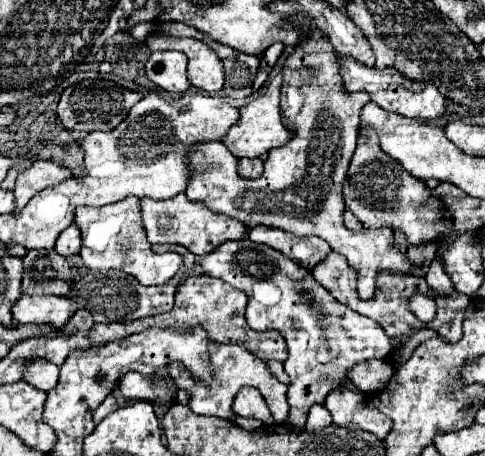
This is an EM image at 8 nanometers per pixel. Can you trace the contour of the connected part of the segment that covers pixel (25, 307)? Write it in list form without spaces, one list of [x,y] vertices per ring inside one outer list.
[[[21,296],[13,308],[13,316],[19,324],[45,324],[51,328],[63,328],[71,316],[79,310],[75,300],[63,296]]]

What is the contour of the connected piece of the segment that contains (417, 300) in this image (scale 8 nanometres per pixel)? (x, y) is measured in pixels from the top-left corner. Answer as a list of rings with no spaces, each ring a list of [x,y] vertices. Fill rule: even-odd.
[[[415,294],[409,298],[409,310],[425,324],[429,324],[433,318],[435,318],[435,312],[437,312],[437,306],[435,306],[435,300],[427,294]]]

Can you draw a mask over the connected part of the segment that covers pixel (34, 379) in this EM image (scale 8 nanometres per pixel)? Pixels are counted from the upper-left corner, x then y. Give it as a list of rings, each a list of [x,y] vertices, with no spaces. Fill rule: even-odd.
[[[35,358],[31,364],[27,364],[23,372],[23,380],[43,392],[49,392],[49,388],[55,388],[59,380],[59,368],[47,360]]]

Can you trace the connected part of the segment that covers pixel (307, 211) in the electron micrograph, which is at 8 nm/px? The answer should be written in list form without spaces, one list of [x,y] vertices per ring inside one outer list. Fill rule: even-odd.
[[[317,28],[303,36],[303,42],[297,44],[293,54],[285,60],[283,68],[285,70],[283,70],[283,88],[281,88],[281,114],[293,138],[285,146],[273,148],[269,152],[269,158],[265,162],[265,172],[255,180],[243,180],[237,176],[235,158],[221,142],[197,144],[187,156],[187,162],[191,164],[189,182],[187,182],[187,198],[205,202],[207,208],[211,208],[213,212],[235,216],[247,228],[277,224],[279,230],[289,230],[289,232],[297,230],[301,234],[313,234],[327,240],[331,244],[331,250],[337,254],[343,254],[347,262],[351,264],[351,268],[359,272],[359,284],[357,284],[359,298],[369,300],[369,296],[375,294],[375,278],[379,270],[389,270],[389,272],[411,270],[409,260],[397,248],[393,248],[393,230],[379,228],[379,230],[351,232],[343,224],[343,210],[345,210],[343,180],[347,176],[347,168],[357,146],[361,108],[369,102],[369,96],[367,92],[351,94],[345,90],[343,80],[339,76],[339,56],[329,44],[327,36]]]

